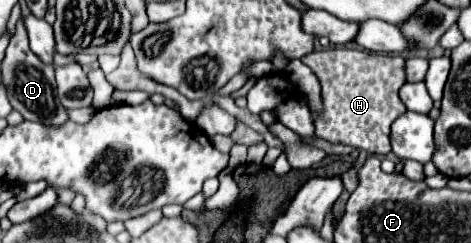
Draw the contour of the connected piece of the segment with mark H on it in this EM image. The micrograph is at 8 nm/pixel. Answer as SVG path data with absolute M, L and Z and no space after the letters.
M328 48L322 52L310 52L302 62L310 66L322 86L324 110L320 114L312 112L314 134L328 142L340 142L372 154L388 154L390 126L406 112L406 106L398 96L398 90L406 82L404 58L364 50Z

